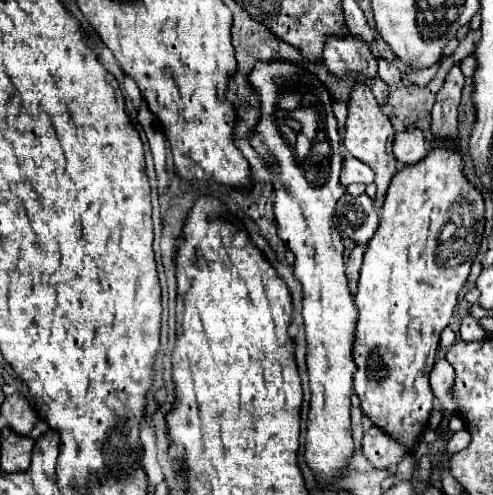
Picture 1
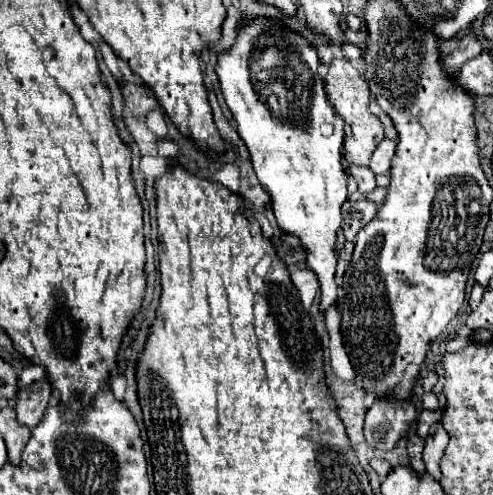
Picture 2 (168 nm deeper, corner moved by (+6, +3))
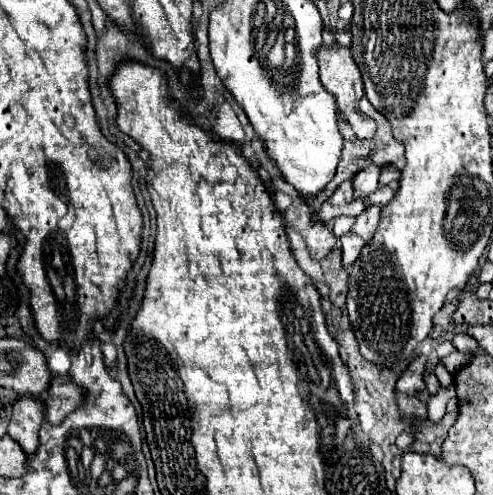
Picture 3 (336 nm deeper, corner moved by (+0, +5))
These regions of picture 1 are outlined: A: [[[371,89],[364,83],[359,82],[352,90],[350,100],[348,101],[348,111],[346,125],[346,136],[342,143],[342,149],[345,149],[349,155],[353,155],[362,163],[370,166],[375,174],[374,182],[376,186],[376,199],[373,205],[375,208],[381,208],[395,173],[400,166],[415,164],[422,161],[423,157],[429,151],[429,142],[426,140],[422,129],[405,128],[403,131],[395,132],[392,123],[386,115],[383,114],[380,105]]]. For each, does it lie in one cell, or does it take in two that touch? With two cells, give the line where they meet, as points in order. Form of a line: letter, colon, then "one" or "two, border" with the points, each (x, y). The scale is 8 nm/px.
A: two, border (395, 132), (392, 152), (400, 165)

